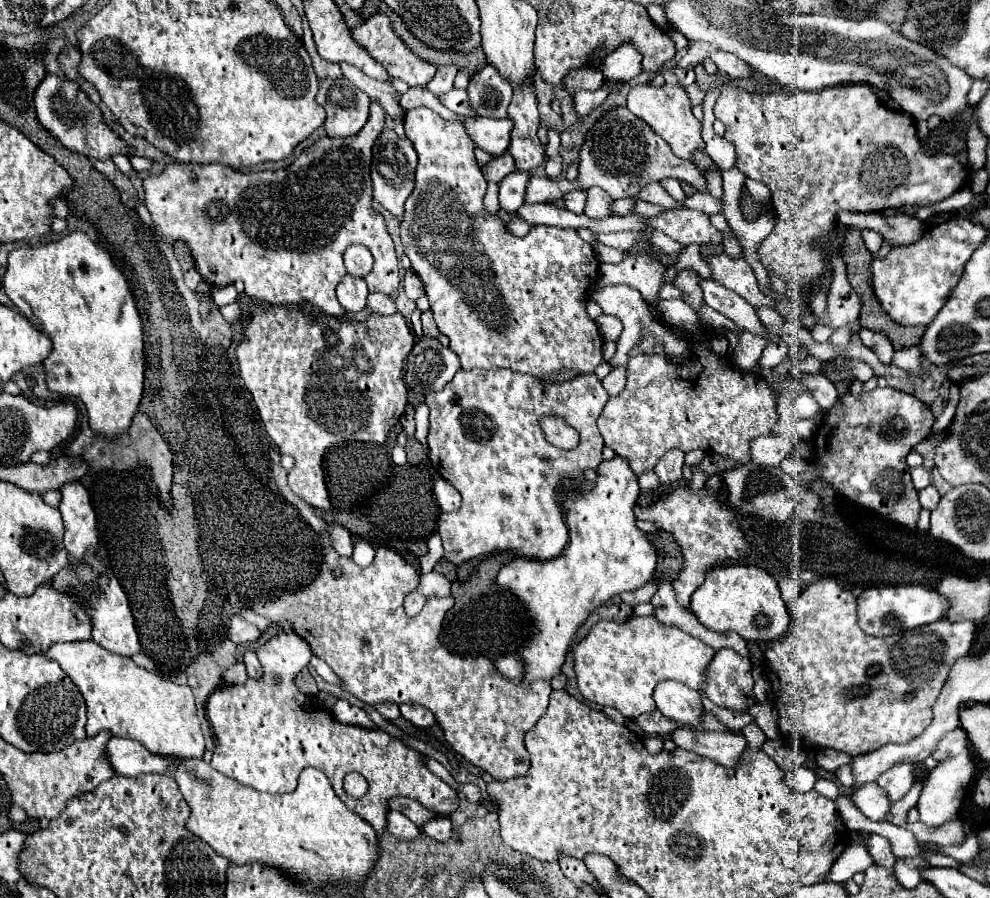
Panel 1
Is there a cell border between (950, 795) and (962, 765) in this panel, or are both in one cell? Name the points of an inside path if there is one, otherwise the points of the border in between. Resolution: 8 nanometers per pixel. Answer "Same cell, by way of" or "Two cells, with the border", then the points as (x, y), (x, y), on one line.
Same cell, by way of (955, 780)

